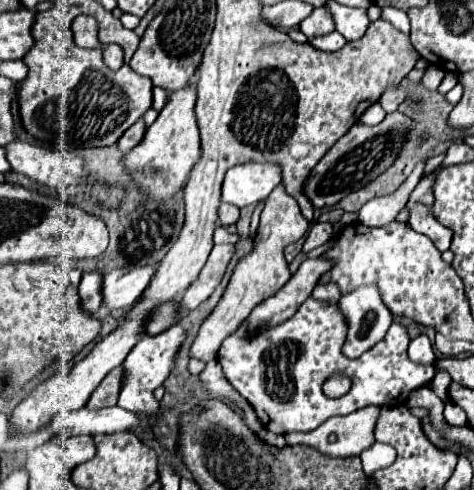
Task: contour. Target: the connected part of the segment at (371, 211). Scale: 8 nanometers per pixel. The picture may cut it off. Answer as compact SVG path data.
M420 161L414 167L411 175L402 183L400 189L396 193L392 193L390 197L376 197L370 199L360 211L358 211L358 223L368 225L368 227L382 227L388 225L392 219L396 219L398 211L404 207L404 203L408 201L410 193L419 183L424 171L426 161Z

